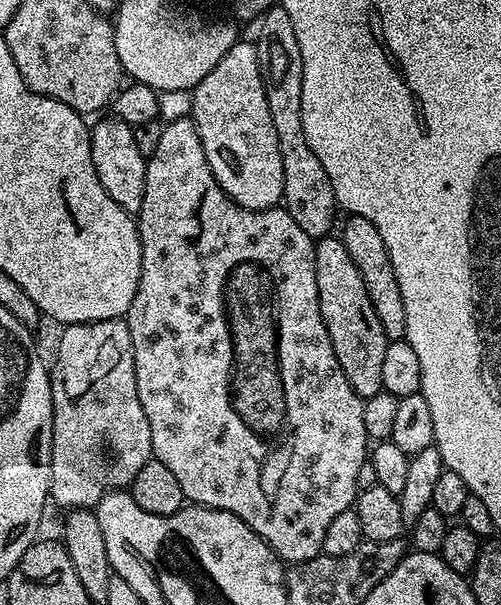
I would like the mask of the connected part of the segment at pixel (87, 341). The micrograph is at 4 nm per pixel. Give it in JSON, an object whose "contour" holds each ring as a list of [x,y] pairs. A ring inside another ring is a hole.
{"contour":[[[124,319],[115,320],[92,320],[90,324],[71,324],[60,329],[61,337],[57,340],[57,357],[54,358],[53,364],[51,360],[51,375],[49,377],[49,385],[51,386],[51,402],[53,403],[53,441],[51,442],[51,482],[49,483],[49,495],[52,503],[57,503],[61,508],[69,508],[68,510],[93,510],[96,509],[99,498],[103,498],[103,494],[125,490],[130,487],[135,478],[135,474],[139,474],[139,470],[143,470],[143,466],[153,454],[151,446],[151,426],[147,426],[147,414],[143,414],[143,406],[139,402],[139,390],[135,386],[135,358],[133,357],[133,347],[131,346],[131,334],[129,333],[129,325]]]}

